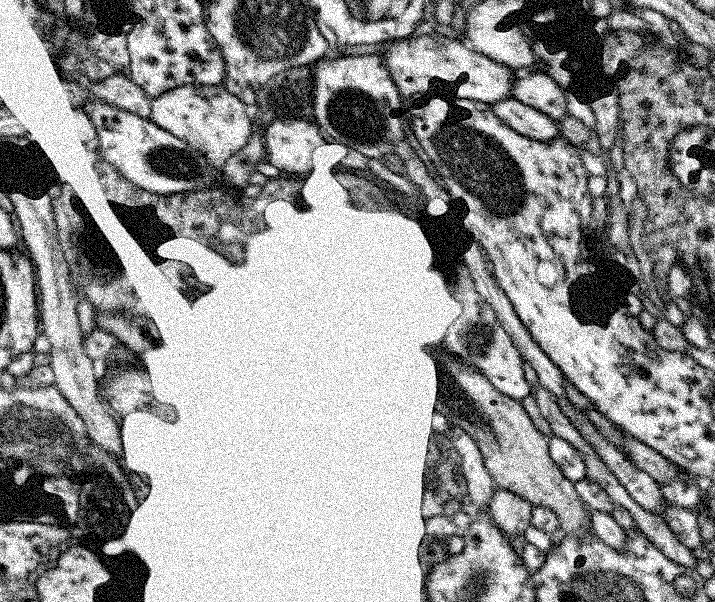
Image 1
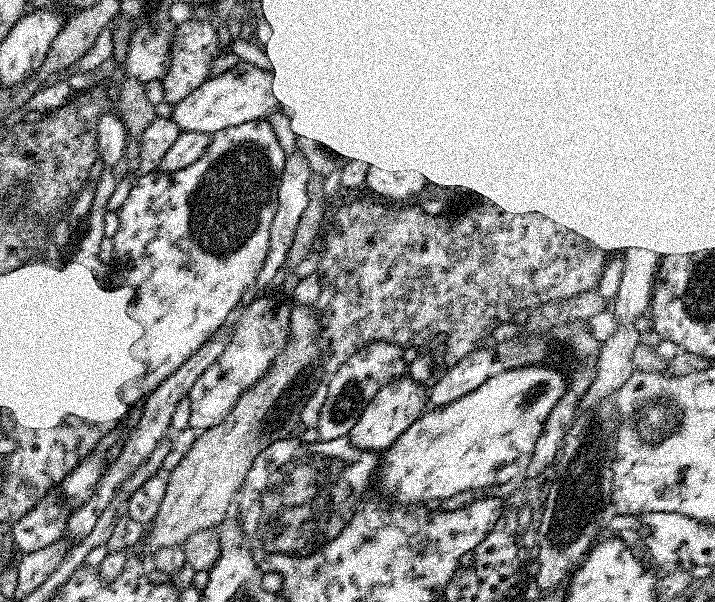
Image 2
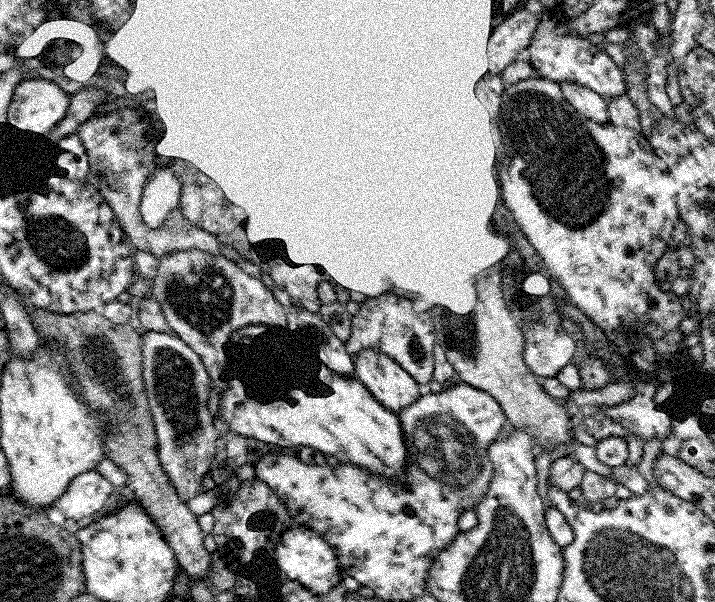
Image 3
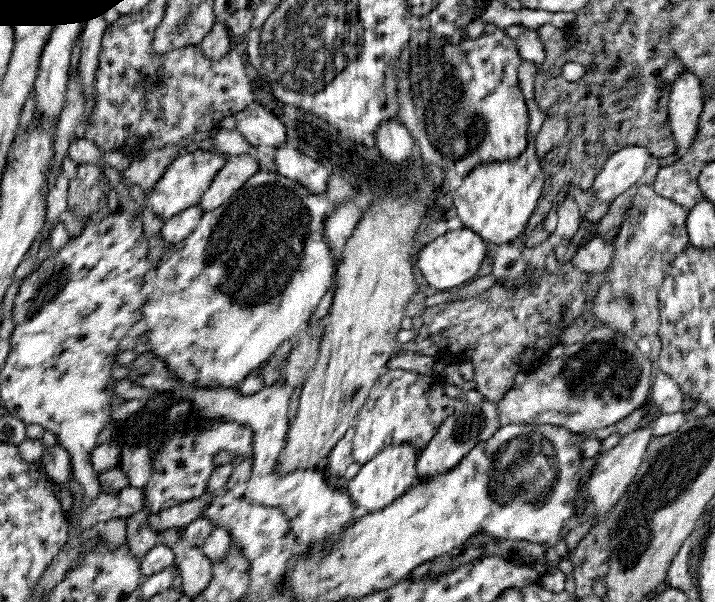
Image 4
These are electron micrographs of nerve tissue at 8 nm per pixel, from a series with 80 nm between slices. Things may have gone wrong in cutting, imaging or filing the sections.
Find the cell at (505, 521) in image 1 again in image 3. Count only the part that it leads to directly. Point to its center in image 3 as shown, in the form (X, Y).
(567, 472)

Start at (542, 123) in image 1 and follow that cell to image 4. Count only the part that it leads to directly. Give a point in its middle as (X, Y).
(239, 168)

